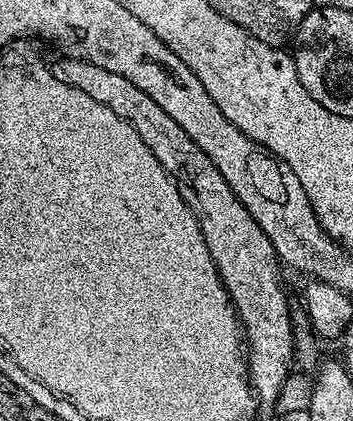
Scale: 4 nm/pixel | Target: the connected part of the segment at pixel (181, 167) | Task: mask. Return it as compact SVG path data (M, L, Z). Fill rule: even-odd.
M62 55L56 56L56 58L56 61L50 62L49 65L53 79L65 83L65 87L77 87L77 91L85 91L85 95L97 99L97 103L109 107L109 111L113 111L113 115L121 115L121 119L125 119L125 123L129 123L133 127L133 131L137 131L137 135L141 135L141 140L144 141L145 147L149 147L149 151L153 151L157 163L161 163L163 170L175 180L177 191L181 191L181 199L185 199L185 203L191 208L201 227L205 247L209 247L209 255L217 267L219 277L227 289L227 294L231 296L235 313L239 317L239 324L243 327L245 345L249 350L246 354L247 375L252 390L262 400L263 397L267 401L277 400L279 392L283 389L283 384L287 381L287 372L291 369L291 356L294 358L297 350L293 320L291 321L291 305L287 302L287 293L283 290L283 277L279 274L281 262L275 253L273 243L269 243L269 235L265 235L265 231L261 231L261 227L257 227L257 219L253 219L253 215L249 215L249 211L245 211L241 199L237 199L237 195L233 195L233 187L229 187L229 183L225 183L225 179L221 179L221 171L217 171L217 167L213 167L213 159L209 159L209 155L205 155L205 151L201 151L201 147L197 147L197 143L193 143L193 139L189 139L189 135L185 135L183 128L166 111L161 111L161 107L157 107L157 103L153 103L153 99L149 99L149 95L145 95L145 91L140 91L135 84L129 83L129 79L125 79L123 76L113 75L113 71L105 71L105 67L97 67L88 61Z

